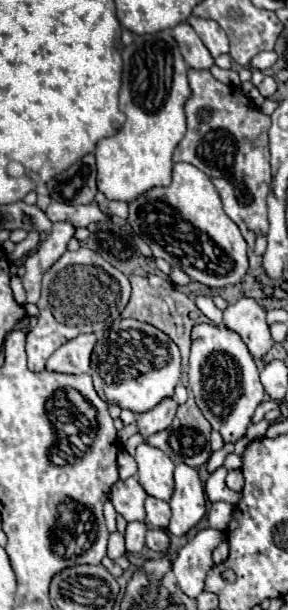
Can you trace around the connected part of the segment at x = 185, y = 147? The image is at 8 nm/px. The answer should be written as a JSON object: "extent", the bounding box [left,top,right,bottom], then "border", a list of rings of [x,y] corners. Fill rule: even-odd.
{"extent":[174,70,272,236],"border":[[[188,70],[190,98],[184,102],[186,136],[174,150],[174,162],[188,162],[202,170],[220,192],[224,212],[256,236],[268,234],[266,196],[272,182],[268,160],[270,116],[262,114],[238,86],[216,80],[208,70]]]}

